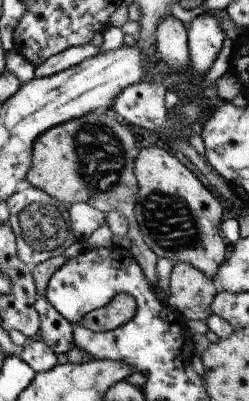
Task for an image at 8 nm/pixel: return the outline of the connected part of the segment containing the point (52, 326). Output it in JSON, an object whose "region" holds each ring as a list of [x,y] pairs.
{"region":[[[37,294],[36,312],[40,319],[42,342],[45,342],[54,354],[66,354],[75,346],[73,342],[72,324],[70,324],[45,296]]]}

